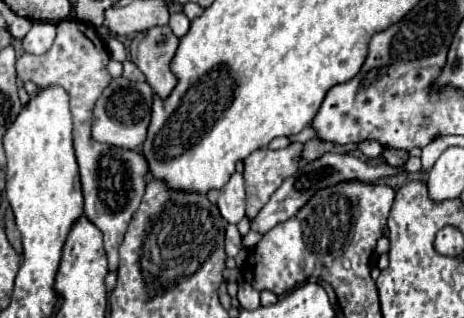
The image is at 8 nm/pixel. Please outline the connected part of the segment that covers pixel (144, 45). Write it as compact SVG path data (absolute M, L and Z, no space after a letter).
M153 27L141 31L131 41L131 61L145 75L153 93L167 99L177 85L177 77L171 71L171 59L179 47L179 39L169 27Z

